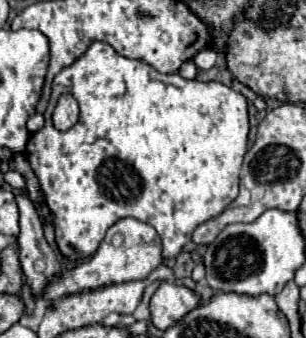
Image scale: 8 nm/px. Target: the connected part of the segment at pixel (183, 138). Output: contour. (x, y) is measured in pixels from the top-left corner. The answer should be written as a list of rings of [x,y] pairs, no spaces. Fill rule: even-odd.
[[[93,43],[83,57],[77,57],[53,79],[45,127],[31,135],[27,157],[55,215],[55,237],[65,257],[81,259],[93,255],[111,225],[119,219],[135,217],[157,229],[163,241],[163,257],[173,259],[191,241],[197,225],[217,217],[237,197],[247,135],[245,95],[217,81],[189,81],[177,73],[161,75],[145,61],[117,55],[107,43]],[[63,93],[71,93],[81,109],[79,121],[67,131],[55,129],[51,121],[53,107]]]

